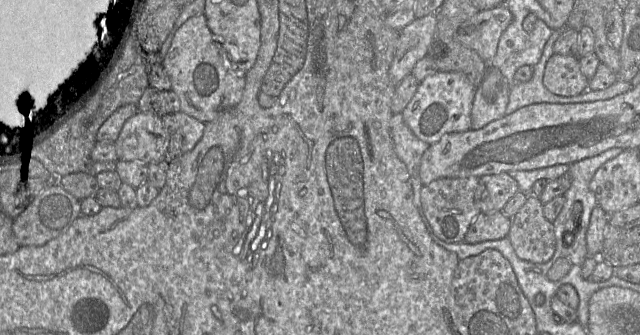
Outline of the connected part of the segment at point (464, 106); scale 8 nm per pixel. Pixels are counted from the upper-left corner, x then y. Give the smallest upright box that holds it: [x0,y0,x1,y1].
[402,71,476,144]

